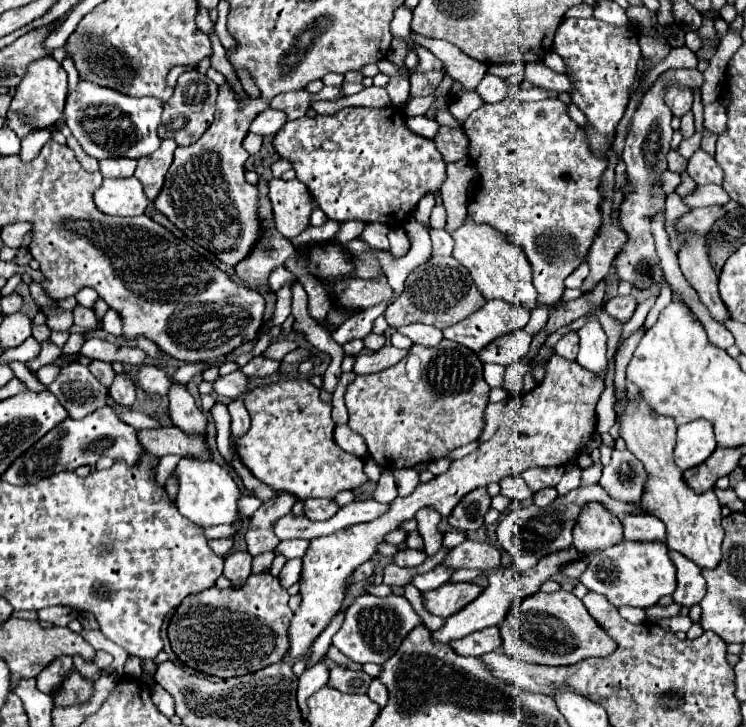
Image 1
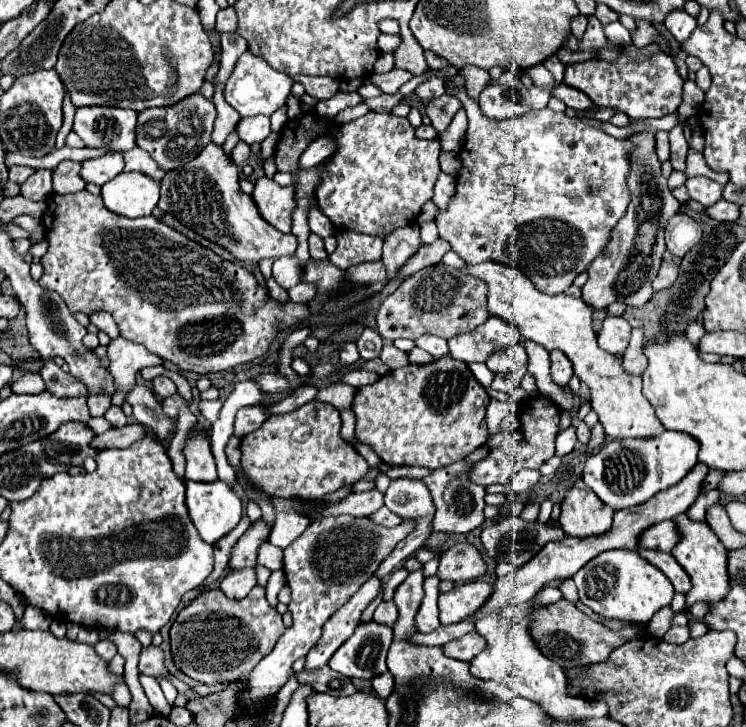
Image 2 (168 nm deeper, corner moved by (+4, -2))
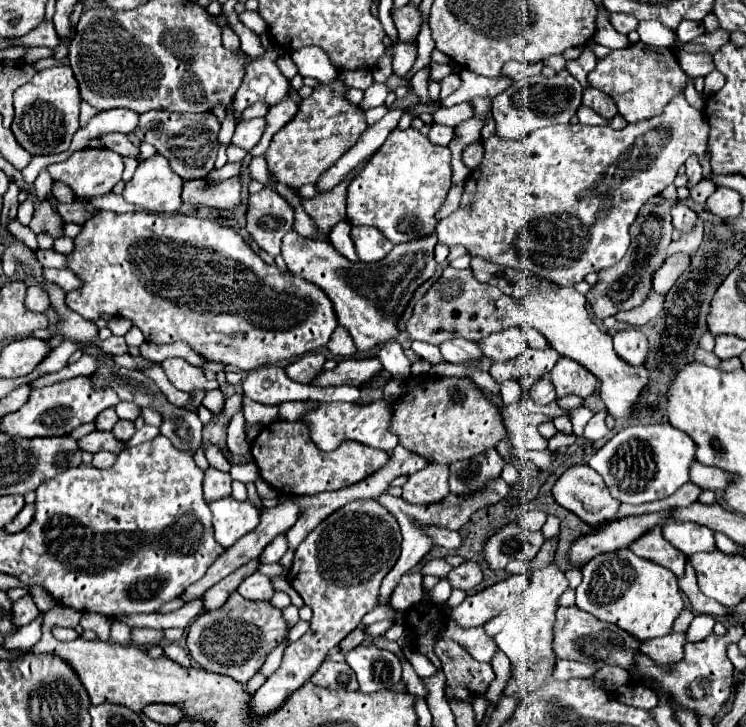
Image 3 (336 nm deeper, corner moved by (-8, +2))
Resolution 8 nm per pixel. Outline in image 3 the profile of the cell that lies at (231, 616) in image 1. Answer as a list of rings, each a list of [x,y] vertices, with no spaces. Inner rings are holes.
[[[232,592],[224,606],[200,614],[188,626],[188,650],[198,666],[230,678],[234,678],[234,672],[240,672],[240,682],[250,680],[264,664],[266,656],[282,644],[284,638],[288,638],[288,622],[284,620],[282,610],[266,600],[246,600],[238,592]]]

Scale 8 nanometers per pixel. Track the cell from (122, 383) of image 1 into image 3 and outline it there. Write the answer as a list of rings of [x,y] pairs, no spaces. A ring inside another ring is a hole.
[[[118,420],[118,424],[112,428],[112,432],[120,440],[130,440],[134,436],[136,428],[134,428],[134,422],[130,422],[130,420]]]

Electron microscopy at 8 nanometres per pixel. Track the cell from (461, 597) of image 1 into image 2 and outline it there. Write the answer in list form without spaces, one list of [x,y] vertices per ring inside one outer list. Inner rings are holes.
[[[468,582],[454,586],[446,594],[440,594],[438,598],[440,624],[456,624],[470,618],[484,606],[484,602],[492,596],[492,592],[494,586],[488,582]]]

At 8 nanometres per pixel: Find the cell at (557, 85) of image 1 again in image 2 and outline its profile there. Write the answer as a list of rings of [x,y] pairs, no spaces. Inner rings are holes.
[[[566,84],[556,86],[552,94],[554,94],[556,98],[560,98],[568,108],[574,108],[574,110],[582,110],[582,112],[586,112],[586,110],[590,110],[590,108],[594,106],[592,100],[590,100],[584,92],[576,90],[576,88],[572,88],[572,86],[566,86]]]

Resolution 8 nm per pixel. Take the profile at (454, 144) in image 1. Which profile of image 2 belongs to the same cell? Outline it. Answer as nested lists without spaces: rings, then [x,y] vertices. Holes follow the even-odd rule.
[[[448,94],[436,98],[436,100],[430,100],[426,104],[426,116],[432,120],[432,126],[440,132],[440,130],[446,130],[448,124],[452,122],[454,114],[460,110],[460,100],[458,98],[452,98]]]

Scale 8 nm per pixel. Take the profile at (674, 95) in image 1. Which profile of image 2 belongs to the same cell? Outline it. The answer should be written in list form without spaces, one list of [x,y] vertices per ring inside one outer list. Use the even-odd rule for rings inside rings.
[[[654,52],[648,60],[630,60],[626,54],[620,54],[616,62],[604,62],[600,58],[568,64],[564,72],[564,84],[582,90],[598,108],[614,108],[624,112],[630,120],[640,118],[662,118],[676,112],[682,102],[682,84],[674,60],[664,52]]]

